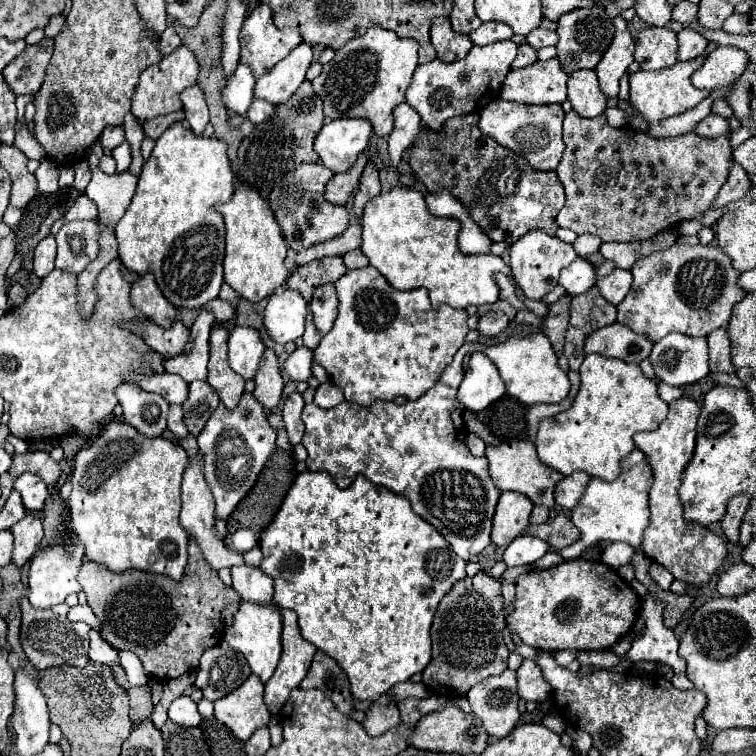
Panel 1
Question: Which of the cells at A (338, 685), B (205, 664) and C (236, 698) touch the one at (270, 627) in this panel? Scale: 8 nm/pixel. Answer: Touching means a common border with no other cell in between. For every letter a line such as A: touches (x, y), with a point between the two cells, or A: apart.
A: apart
B: touches (239, 654)
C: touches (258, 677)

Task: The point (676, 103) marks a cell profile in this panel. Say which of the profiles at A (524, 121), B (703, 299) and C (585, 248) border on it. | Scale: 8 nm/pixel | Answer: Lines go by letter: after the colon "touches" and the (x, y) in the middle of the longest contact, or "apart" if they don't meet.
A: apart
B: apart
C: apart

